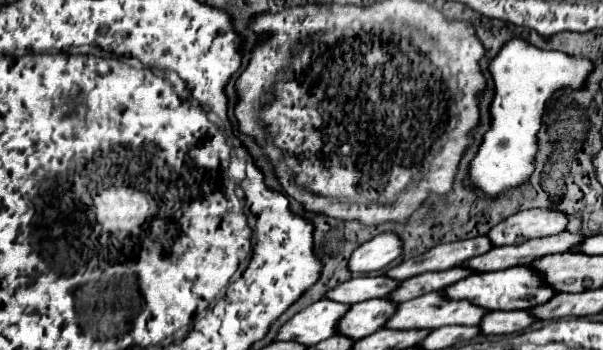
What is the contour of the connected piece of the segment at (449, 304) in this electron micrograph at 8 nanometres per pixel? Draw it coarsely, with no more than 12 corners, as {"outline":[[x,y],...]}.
{"outline":[[442,290],[402,302],[392,330],[480,324],[480,306]]}

